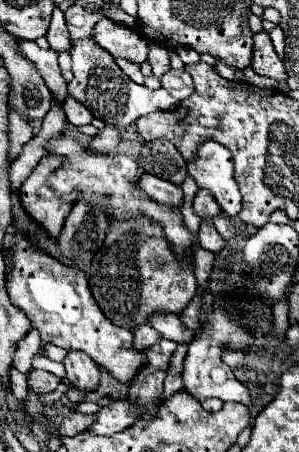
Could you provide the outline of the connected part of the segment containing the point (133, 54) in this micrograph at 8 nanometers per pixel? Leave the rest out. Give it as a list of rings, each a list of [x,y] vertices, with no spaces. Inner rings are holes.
[[[102,18],[92,30],[94,42],[108,50],[114,58],[126,58],[130,62],[144,62],[148,56],[148,44],[134,30]]]

